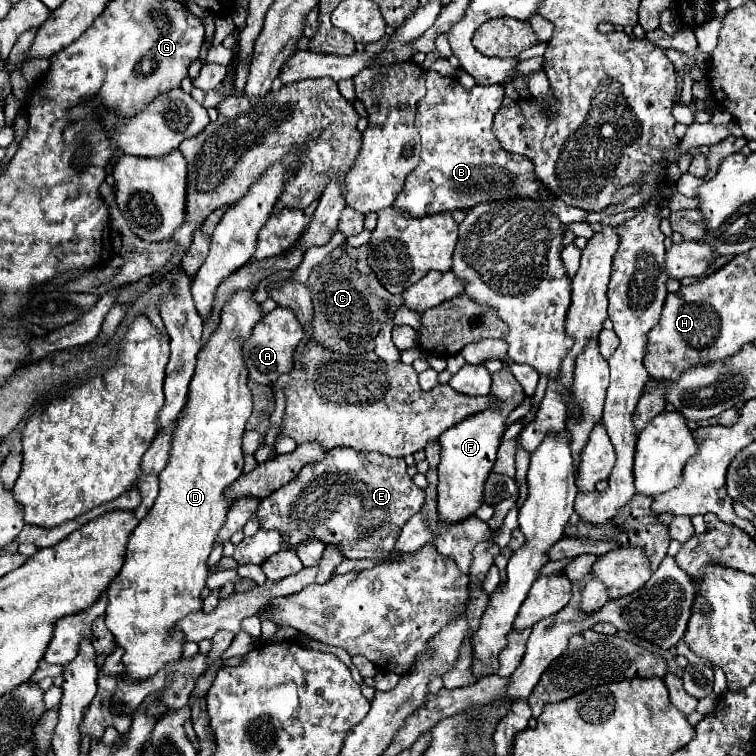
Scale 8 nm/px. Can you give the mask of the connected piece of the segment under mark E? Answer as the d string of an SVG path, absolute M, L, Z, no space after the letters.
M333 448L327 460L309 464L295 480L267 496L257 518L261 528L277 530L291 548L321 540L335 546L343 558L383 558L393 552L405 522L423 508L425 492L405 472L403 458L389 458L379 452L357 452Z

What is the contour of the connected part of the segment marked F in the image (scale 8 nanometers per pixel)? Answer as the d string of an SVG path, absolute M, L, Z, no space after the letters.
M507 364L499 372L491 374L493 386L491 396L497 398L497 404L487 408L485 412L473 414L459 424L451 426L443 436L439 436L441 444L441 462L439 462L439 516L445 522L459 522L467 516L475 514L475 510L483 504L483 484L495 464L495 454L501 444L501 436L505 432L505 422L511 410L515 410L523 400L525 392L521 384L513 378Z

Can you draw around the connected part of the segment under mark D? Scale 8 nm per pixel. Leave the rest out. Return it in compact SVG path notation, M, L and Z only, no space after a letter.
M237 292L235 296L231 296L231 304L227 304L227 308L223 310L223 320L219 328L207 342L207 348L203 348L197 356L195 376L189 386L187 412L185 418L177 424L171 458L159 474L159 496L147 516L131 532L125 564L119 576L107 588L109 606L105 624L107 628L111 628L115 642L125 648L121 662L125 666L123 680L127 682L141 682L157 674L169 662L177 662L183 658L185 636L181 632L171 634L171 630L183 616L199 612L203 604L201 590L205 588L205 580L209 576L207 558L211 554L219 528L227 520L227 510L231 506L225 492L243 474L241 438L245 432L245 424L251 416L251 390L247 386L247 368L243 364L241 344L243 340L247 340L253 326L263 318L261 306L253 300L253 294L255 292Z

